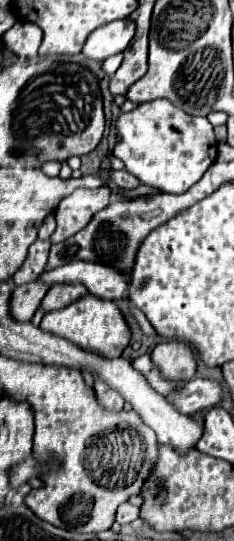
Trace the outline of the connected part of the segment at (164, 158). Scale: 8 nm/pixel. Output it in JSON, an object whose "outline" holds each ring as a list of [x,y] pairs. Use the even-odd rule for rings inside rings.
{"outline":[[[167,100],[139,104],[131,112],[121,112],[117,118],[117,144],[113,148],[125,170],[161,192],[183,194],[187,192],[215,162],[217,140],[213,126],[203,116],[191,116]]]}

